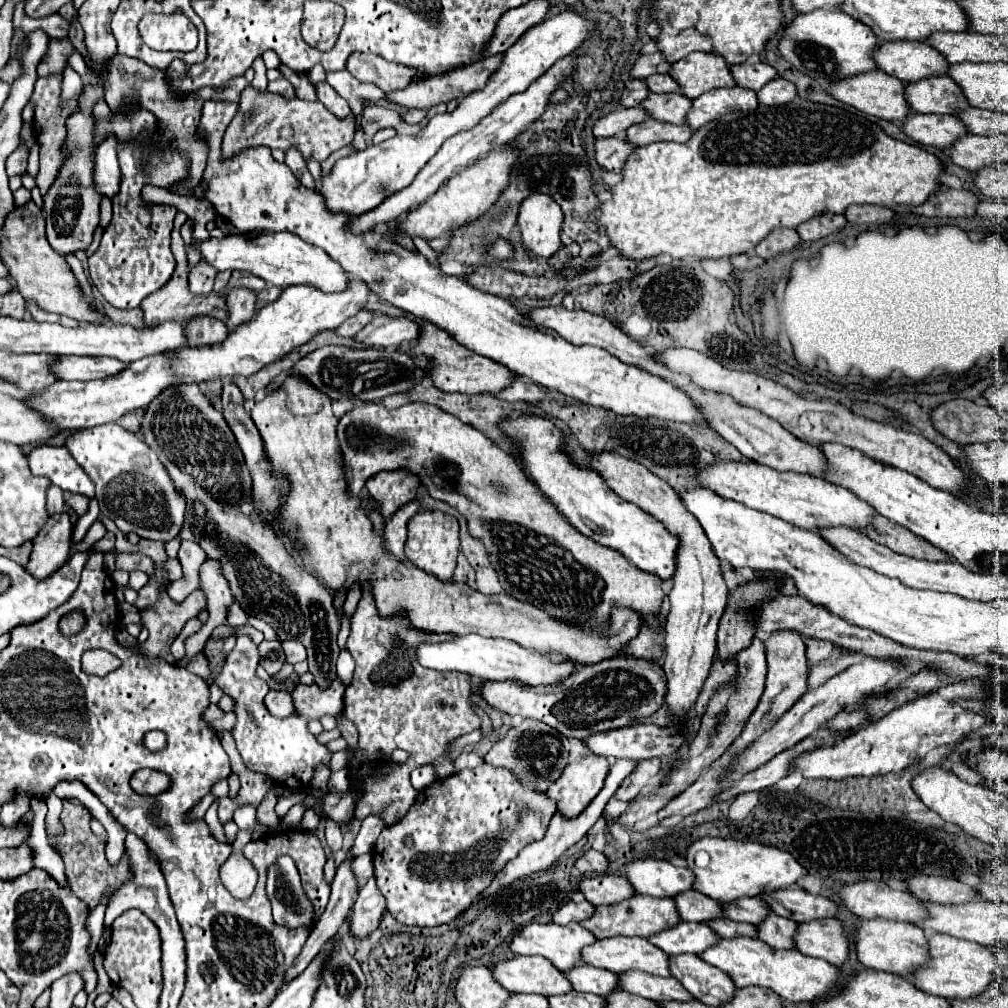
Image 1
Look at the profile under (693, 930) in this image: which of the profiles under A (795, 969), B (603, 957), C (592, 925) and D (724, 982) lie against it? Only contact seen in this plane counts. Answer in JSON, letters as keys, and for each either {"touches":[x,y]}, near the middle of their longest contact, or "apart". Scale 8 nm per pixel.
{"A":{"touches":[709,946]},"B":{"touches":[657,947]},"C":{"touches":[664,929]},"D":{"touches":[683,953]}}

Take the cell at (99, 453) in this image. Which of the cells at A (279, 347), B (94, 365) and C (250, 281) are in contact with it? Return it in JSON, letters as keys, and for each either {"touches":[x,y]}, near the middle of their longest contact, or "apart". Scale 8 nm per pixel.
{"A":{"touches":[97,425]},"B":"apart","C":"apart"}

